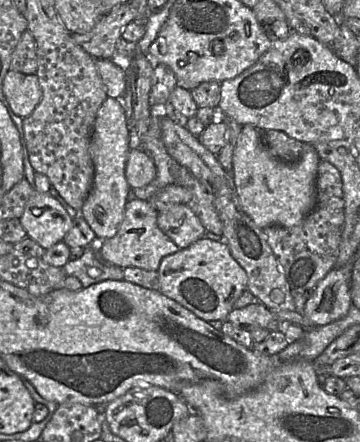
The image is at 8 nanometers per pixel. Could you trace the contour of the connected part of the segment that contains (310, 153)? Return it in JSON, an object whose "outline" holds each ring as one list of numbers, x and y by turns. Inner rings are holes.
{"outline":[[251,124,242,127,233,156,231,179,242,210,261,229,277,225,299,225,315,208,316,179,321,159,313,144,305,144,301,157,293,163,275,158,264,146,261,131]]}

